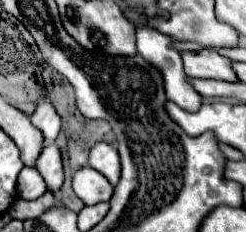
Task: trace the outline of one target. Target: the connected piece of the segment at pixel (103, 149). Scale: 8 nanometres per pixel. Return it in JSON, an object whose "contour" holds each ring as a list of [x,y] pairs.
{"contour":[[[96,143],[90,149],[88,165],[94,167],[96,171],[100,171],[112,185],[118,183],[118,179],[120,179],[120,157],[118,157],[116,147],[112,147],[108,143]]]}

